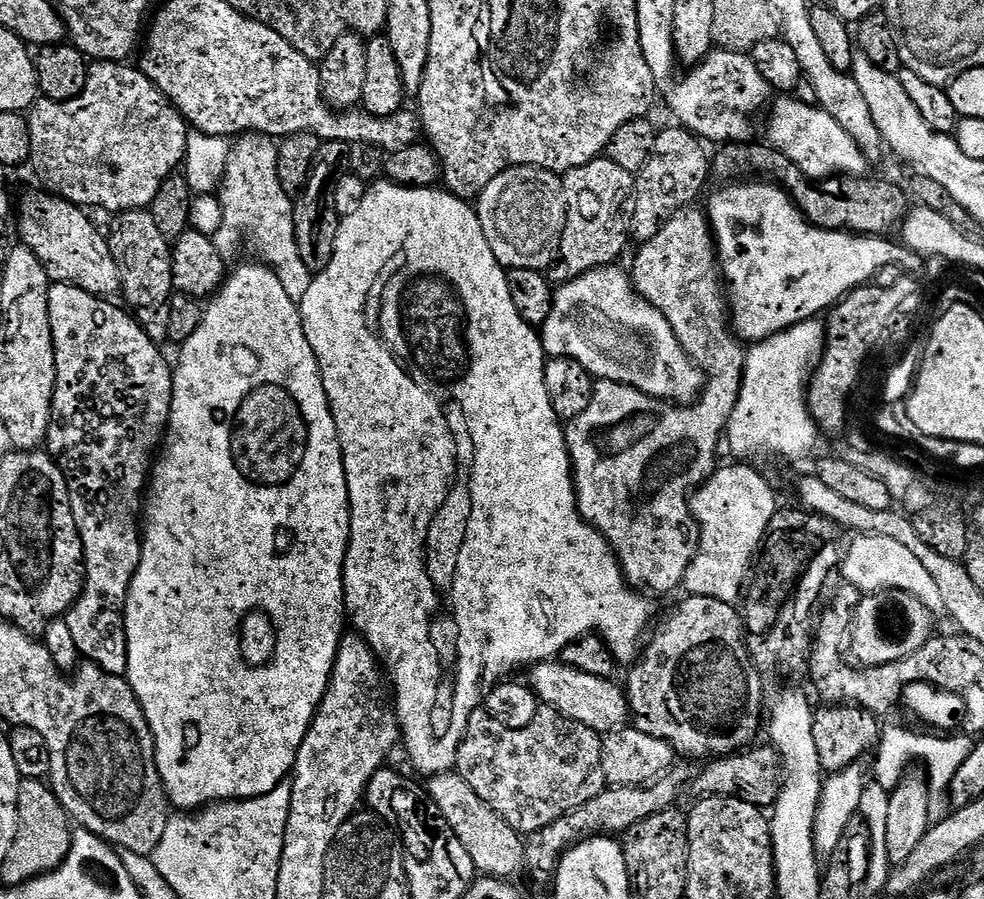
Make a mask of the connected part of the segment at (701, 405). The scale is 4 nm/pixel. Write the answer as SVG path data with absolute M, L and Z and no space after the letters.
M692 206L680 212L670 223L662 226L662 230L658 230L658 234L654 234L654 238L650 238L645 244L639 245L638 251L640 253L637 254L632 268L630 267L630 275L632 285L635 286L637 294L642 298L646 298L646 302L653 304L664 315L666 322L670 322L678 342L682 342L686 354L696 361L700 371L704 373L706 383L699 400L695 404L677 406L667 400L656 400L653 396L642 394L637 388L631 388L625 384L615 384L609 380L602 380L593 387L590 406L586 406L586 410L582 410L582 414L578 414L578 418L567 421L566 424L568 453L572 459L572 478L576 481L576 505L580 508L581 518L588 524L595 526L604 535L606 542L611 546L612 551L616 553L616 560L620 563L620 568L624 571L624 579L628 581L629 585L637 590L647 590L652 594L657 594L656 592L672 592L675 588L679 589L683 585L686 570L698 550L700 528L696 525L696 520L692 516L692 501L690 497L700 485L710 479L718 467L716 455L719 454L720 448L722 452L722 437L728 427L730 414L738 402L738 394L742 386L742 378L744 377L746 348L730 327L730 309L728 307L726 285L722 279L720 262L716 255L716 242L712 235L712 225L708 223L707 215L701 209L699 212L698 209L699 207Z

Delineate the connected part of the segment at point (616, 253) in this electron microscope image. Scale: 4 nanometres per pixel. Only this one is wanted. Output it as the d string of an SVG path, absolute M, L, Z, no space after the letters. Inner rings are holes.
M606 158L591 160L586 166L570 170L572 176L563 173L568 221L560 243L560 254L555 264L547 269L546 276L559 286L586 274L595 268L606 268L616 260L630 244L630 213L634 199L633 173L614 166Z

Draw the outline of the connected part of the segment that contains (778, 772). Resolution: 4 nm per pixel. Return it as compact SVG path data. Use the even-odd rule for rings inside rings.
M752 746L747 750L733 752L731 756L721 756L708 762L712 764L706 765L704 773L701 776L699 773L691 781L690 792L693 792L693 797L738 798L742 802L750 802L755 808L761 810L771 809L780 796L780 785L784 782L784 769L775 748L756 747Z

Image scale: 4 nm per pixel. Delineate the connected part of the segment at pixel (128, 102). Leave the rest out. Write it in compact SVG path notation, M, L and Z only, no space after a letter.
M96 62L88 69L88 81L82 90L82 94L78 94L78 98L73 100L46 100L37 99L27 113L28 125L30 126L30 168L36 171L36 176L41 180L43 187L51 192L53 196L61 196L63 200L69 200L72 204L78 204L85 210L93 210L92 208L105 208L111 214L119 214L121 212L133 212L139 208L151 209L154 202L154 194L158 194L158 186L162 186L162 182L170 175L173 175L183 165L184 155L186 154L186 146L188 145L188 133L190 125L185 120L184 115L172 105L162 94L162 90L158 90L150 82L150 78L146 78L139 67L132 66L124 62Z

